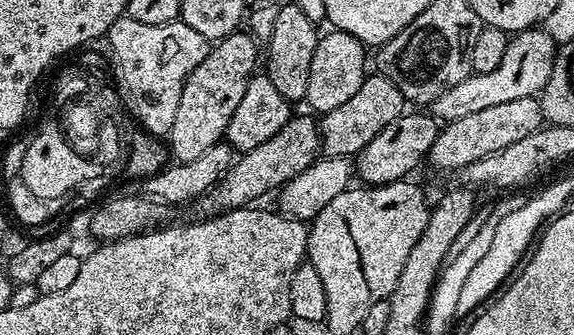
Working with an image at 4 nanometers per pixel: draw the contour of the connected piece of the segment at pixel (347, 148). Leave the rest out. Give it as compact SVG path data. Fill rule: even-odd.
M380 74L366 75L362 86L343 106L338 106L320 117L321 152L325 156L356 157L363 146L367 146L367 142L371 142L371 138L379 134L379 130L391 126L391 122L395 122L395 118L399 118L406 108L406 98L399 86L395 86L395 82Z

